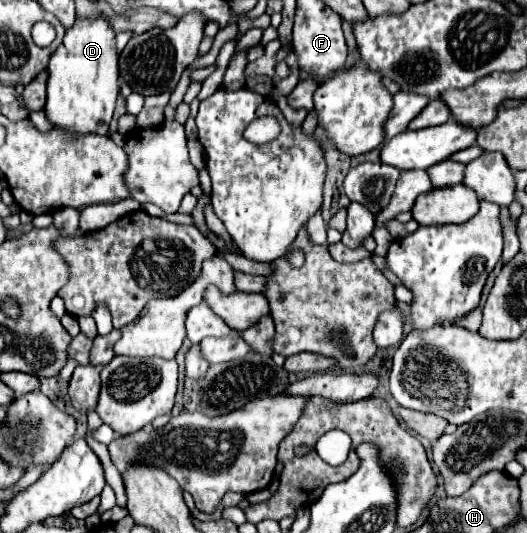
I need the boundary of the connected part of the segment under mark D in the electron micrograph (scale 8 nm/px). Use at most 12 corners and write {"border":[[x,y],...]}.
{"border":[[76,19],[50,55],[46,115],[108,135],[116,31]]}

